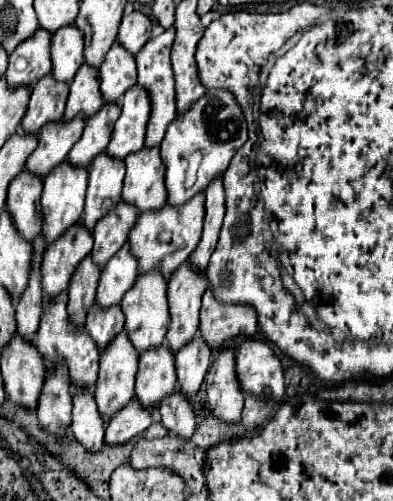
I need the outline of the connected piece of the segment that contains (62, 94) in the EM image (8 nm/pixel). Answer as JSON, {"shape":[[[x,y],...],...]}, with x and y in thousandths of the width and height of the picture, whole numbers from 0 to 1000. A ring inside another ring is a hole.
{"shape":[[[120,146],[94,162],[79,186],[79,202],[69,214],[69,226],[53,242],[59,257],[69,265],[94,265],[115,246],[150,242],[165,222],[176,190],[176,170],[160,162],[140,162],[135,146]]]}

